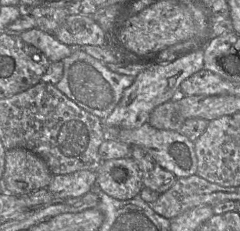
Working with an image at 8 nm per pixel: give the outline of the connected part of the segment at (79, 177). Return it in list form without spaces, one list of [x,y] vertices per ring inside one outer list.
[[[80,170],[70,174],[52,175],[47,189],[54,198],[75,198],[96,186],[96,172]]]

